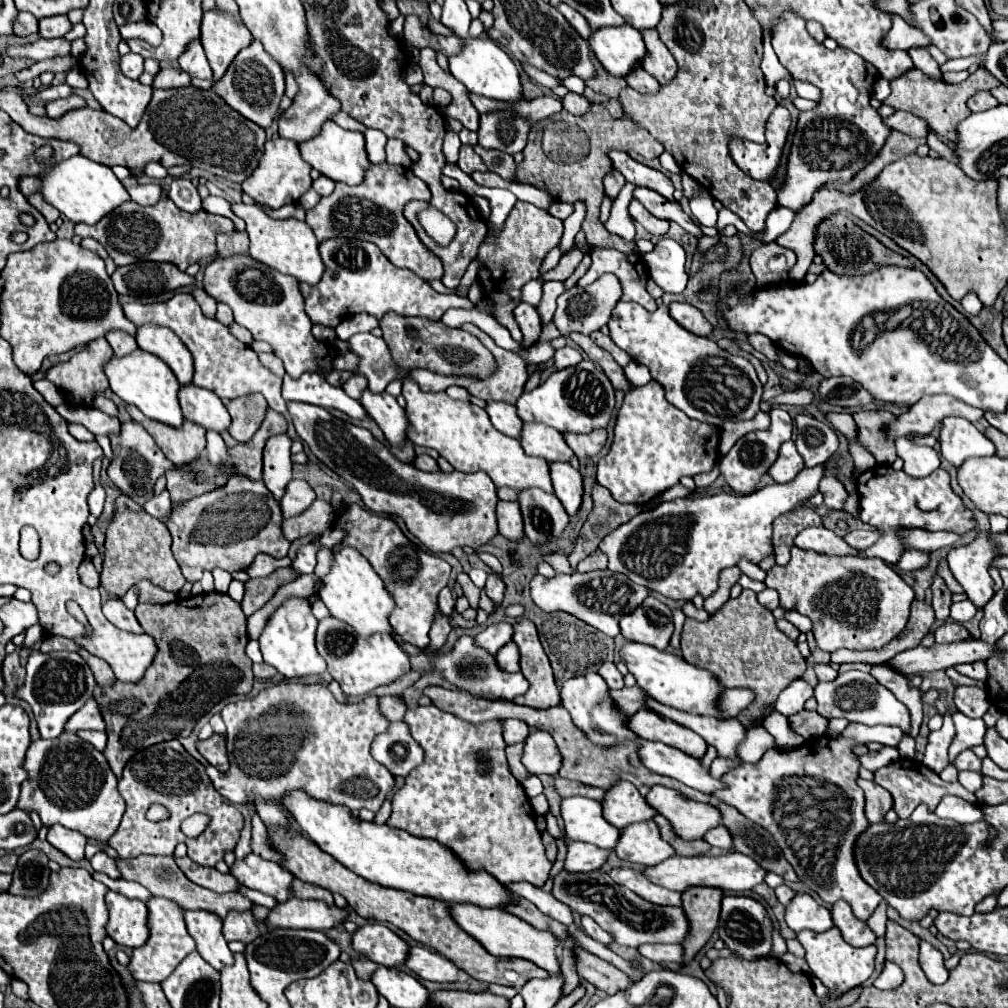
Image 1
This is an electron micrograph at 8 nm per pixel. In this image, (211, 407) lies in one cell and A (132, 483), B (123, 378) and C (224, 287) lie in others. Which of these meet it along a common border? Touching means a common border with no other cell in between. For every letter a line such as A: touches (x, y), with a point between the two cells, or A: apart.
A: apart
B: touches (180, 404)
C: apart

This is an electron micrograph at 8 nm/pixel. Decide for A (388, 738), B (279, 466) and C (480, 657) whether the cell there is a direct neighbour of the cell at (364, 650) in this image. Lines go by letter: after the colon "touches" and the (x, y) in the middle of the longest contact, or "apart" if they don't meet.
A: apart
B: apart
C: touches (409, 661)

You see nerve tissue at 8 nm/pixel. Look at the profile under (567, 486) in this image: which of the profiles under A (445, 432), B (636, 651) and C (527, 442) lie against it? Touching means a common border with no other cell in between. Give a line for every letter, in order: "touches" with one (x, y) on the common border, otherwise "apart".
A: touches (550, 478)
B: apart
C: touches (560, 461)

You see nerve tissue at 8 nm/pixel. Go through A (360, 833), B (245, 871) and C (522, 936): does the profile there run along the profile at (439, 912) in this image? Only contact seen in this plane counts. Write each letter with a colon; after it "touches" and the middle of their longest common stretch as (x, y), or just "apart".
A: touches (366, 878)
B: touches (288, 870)
C: touches (488, 950)

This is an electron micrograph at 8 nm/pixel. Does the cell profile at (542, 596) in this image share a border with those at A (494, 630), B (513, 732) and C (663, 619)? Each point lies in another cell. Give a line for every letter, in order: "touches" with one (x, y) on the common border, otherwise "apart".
A: apart
B: apart
C: touches (628, 613)

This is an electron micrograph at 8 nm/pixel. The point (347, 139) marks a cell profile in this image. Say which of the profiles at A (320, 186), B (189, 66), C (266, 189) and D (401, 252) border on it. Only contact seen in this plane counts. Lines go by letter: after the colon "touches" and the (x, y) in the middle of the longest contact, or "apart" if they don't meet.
A: touches (328, 177)
B: apart
C: touches (303, 158)
D: touches (357, 184)

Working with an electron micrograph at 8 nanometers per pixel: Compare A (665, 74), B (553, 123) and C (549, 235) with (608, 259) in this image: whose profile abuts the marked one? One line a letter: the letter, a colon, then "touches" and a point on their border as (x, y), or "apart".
A: apart
B: touches (616, 250)
C: apart

